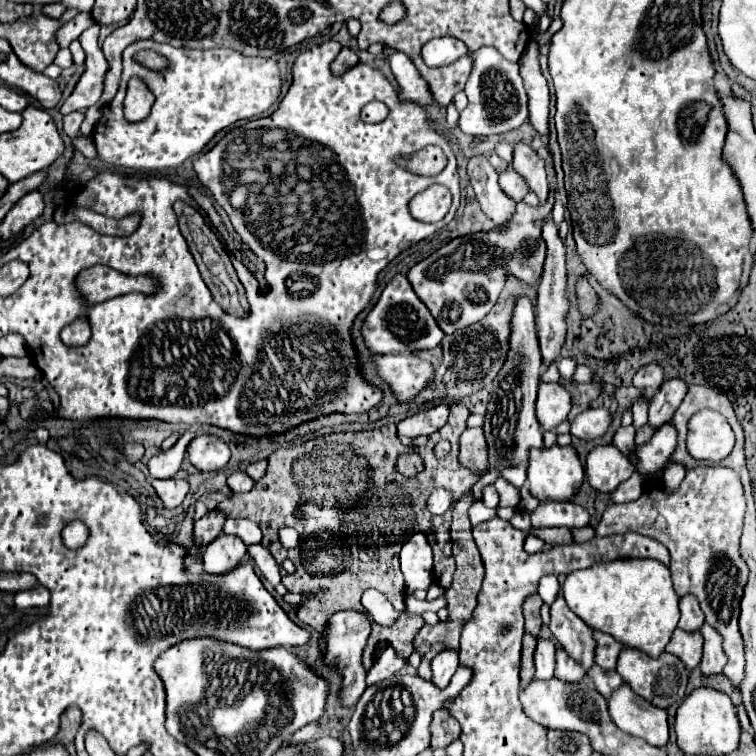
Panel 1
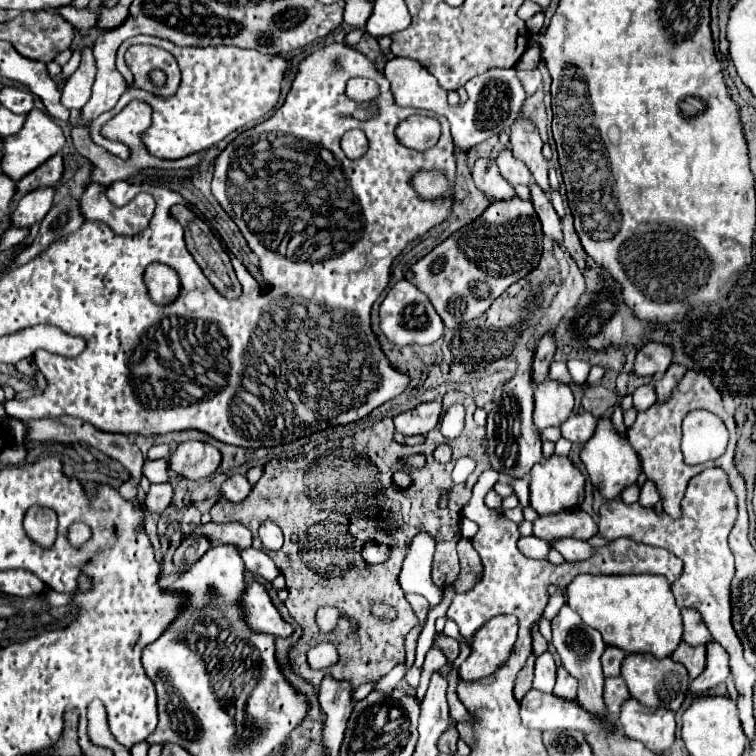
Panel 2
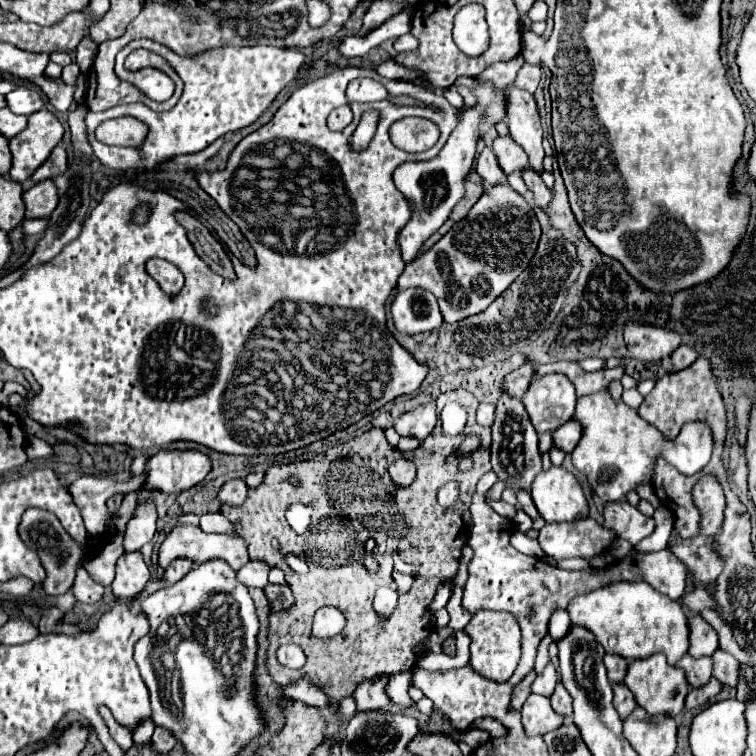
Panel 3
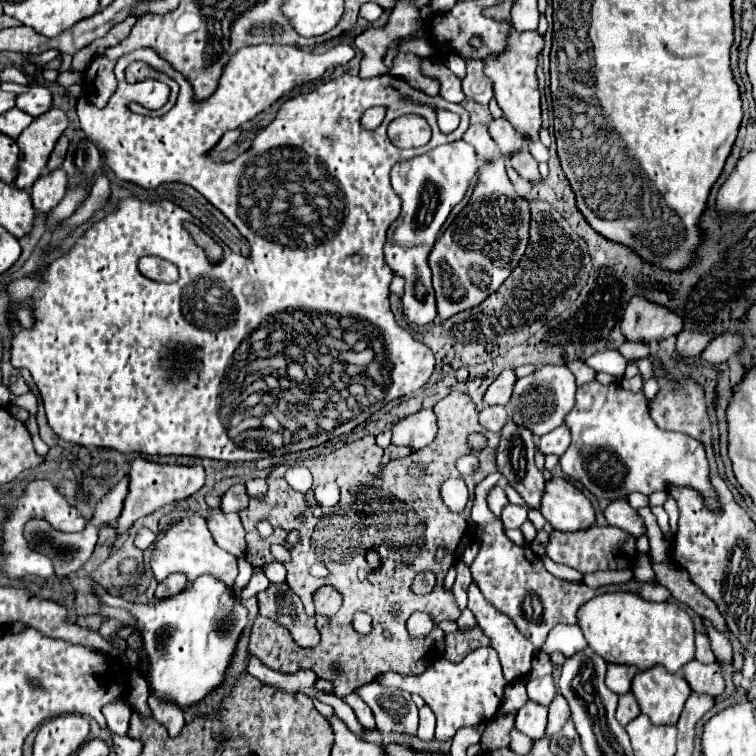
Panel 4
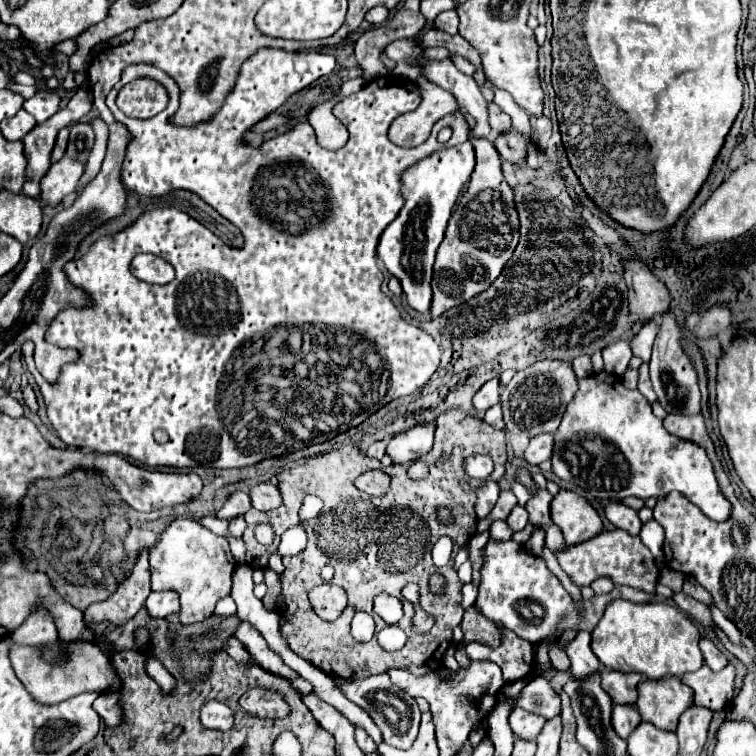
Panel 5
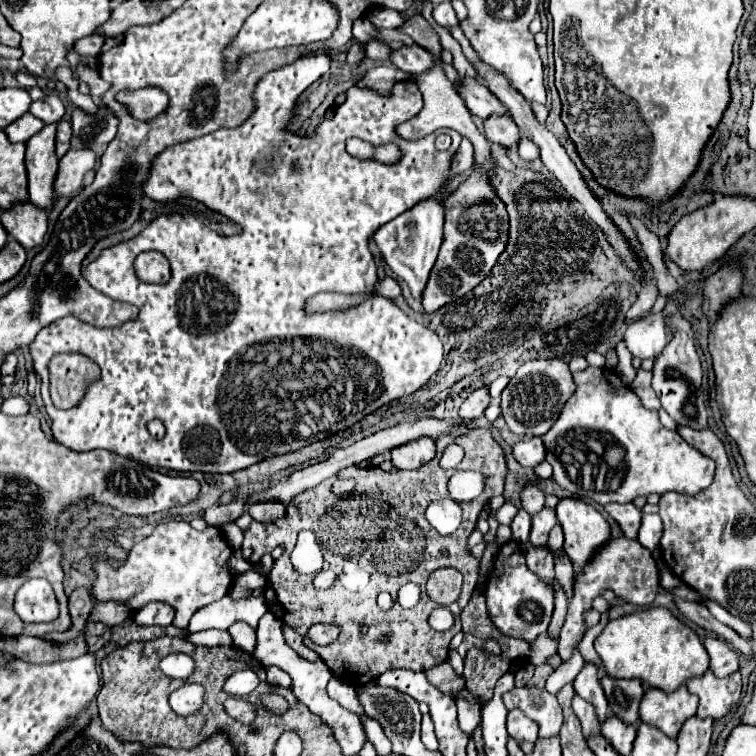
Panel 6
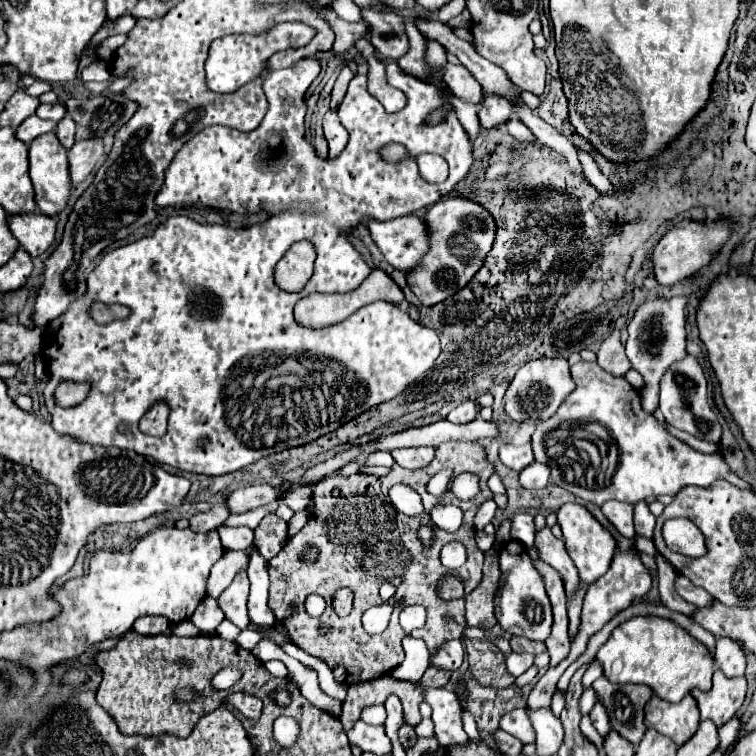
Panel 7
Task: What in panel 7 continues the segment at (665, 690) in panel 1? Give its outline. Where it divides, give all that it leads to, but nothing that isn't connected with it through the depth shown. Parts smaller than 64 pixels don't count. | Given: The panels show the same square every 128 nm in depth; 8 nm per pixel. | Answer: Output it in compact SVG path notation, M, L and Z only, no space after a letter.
M690 694L676 704L668 704L666 700L652 696L644 714L648 728L654 728L660 734L672 738L678 748L686 744L688 738L694 736L700 724L700 714L696 712L696 700L692 700Z

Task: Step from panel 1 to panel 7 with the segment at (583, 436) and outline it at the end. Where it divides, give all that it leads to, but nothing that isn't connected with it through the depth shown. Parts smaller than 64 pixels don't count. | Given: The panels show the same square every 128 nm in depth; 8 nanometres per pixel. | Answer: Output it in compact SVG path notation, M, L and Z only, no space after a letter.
M502 444L500 450L498 450L498 458L500 458L500 462L502 462L504 466L508 466L510 470L520 470L520 468L528 466L528 462L534 460L530 444L524 444L524 446Z

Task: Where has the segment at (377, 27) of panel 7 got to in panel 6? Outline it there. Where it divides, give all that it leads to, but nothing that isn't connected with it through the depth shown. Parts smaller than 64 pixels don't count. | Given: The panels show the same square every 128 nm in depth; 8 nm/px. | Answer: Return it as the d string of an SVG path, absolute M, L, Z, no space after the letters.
M412 44L412 46L402 46L398 50L392 50L390 52L390 62L396 68L416 76L420 72L426 72L434 64L434 56L428 50L420 48L418 44Z

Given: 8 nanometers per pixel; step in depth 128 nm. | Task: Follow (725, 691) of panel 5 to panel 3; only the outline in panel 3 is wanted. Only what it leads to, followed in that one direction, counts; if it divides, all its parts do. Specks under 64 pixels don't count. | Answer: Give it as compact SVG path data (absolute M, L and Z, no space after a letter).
M686 654L676 666L686 672L686 680L692 688L700 688L700 686L708 684L708 680L712 678L712 658L696 660Z

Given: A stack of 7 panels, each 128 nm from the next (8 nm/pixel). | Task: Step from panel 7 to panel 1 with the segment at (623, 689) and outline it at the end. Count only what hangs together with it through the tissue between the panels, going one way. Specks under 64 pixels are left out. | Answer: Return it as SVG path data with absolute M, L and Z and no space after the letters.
M596 632L596 642L598 642L596 664L604 670L614 670L618 654L622 650L622 644L604 632Z

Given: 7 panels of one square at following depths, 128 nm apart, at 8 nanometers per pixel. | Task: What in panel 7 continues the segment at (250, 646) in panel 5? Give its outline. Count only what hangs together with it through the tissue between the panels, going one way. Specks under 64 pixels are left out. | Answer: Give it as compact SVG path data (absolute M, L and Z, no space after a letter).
M240 570L236 574L236 584L228 586L220 596L218 596L218 604L224 612L226 618L230 618L240 630L244 630L248 626L248 612L246 612L246 600L248 600L248 590L250 590L250 582L246 576L246 570Z

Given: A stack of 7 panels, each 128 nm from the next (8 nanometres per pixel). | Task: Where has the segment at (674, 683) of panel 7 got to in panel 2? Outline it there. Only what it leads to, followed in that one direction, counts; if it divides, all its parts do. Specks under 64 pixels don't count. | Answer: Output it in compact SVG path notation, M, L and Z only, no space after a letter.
M578 576L566 592L566 604L580 614L580 618L596 628L608 646L616 646L626 654L650 652L656 658L668 658L682 642L682 616L672 590L660 576Z

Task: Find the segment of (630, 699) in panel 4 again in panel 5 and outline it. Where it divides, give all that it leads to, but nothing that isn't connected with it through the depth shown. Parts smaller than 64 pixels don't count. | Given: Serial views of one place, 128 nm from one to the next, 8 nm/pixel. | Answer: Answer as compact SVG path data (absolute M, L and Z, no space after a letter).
M620 704L614 706L614 710L612 710L612 728L622 740L626 740L638 724L640 724L640 714L638 714L636 708L624 708Z

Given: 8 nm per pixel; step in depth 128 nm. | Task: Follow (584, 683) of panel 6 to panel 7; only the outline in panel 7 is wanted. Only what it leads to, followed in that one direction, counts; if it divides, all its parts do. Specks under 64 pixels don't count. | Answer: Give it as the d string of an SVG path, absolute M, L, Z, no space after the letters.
M596 702L596 706L592 708L590 718L592 718L592 724L594 724L594 728L598 730L598 734L600 734L602 738L606 738L606 734L610 732L610 720L608 720L608 714L604 712L604 706L602 706L600 702Z

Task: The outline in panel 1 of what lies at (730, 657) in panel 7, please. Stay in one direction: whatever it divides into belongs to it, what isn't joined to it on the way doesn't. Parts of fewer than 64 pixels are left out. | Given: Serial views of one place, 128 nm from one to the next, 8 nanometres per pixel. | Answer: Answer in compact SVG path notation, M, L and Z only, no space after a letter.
M684 596L684 600L680 600L680 612L682 618L678 622L678 628L686 632L698 632L702 628L704 612L700 612L700 606L696 604L696 600L692 600L692 596Z

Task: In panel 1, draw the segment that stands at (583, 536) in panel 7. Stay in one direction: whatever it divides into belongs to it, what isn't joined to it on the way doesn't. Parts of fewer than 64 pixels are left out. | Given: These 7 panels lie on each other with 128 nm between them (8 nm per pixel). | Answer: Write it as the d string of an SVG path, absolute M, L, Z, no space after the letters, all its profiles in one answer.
M552 446L552 448L540 448L540 450L532 450L530 452L530 466L528 466L528 488L530 494L540 500L540 502L548 502L548 500L572 500L572 496L580 490L584 480L584 468L578 460L578 454L572 446Z

